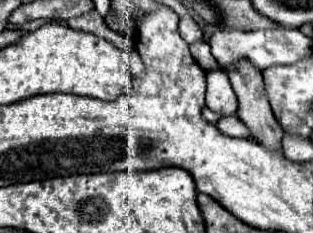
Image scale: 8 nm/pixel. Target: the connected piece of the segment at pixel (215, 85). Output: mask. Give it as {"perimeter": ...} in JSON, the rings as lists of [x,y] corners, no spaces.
{"perimeter":[[[214,70],[206,74],[206,106],[212,112],[218,112],[220,116],[234,116],[238,110],[236,94],[230,86],[228,74],[224,70]]]}

